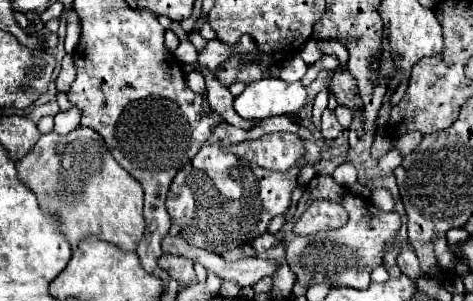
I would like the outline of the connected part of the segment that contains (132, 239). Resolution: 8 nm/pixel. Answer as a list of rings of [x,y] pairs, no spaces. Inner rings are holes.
[[[78,127],[68,135],[58,135],[54,131],[42,135],[32,151],[28,151],[16,165],[20,179],[36,193],[40,207],[46,213],[58,215],[58,223],[72,249],[76,249],[78,241],[86,235],[98,235],[102,241],[110,241],[126,251],[136,251],[138,241],[144,235],[144,217],[142,217],[142,185],[128,171],[124,171],[108,147],[104,139],[90,127]]]

